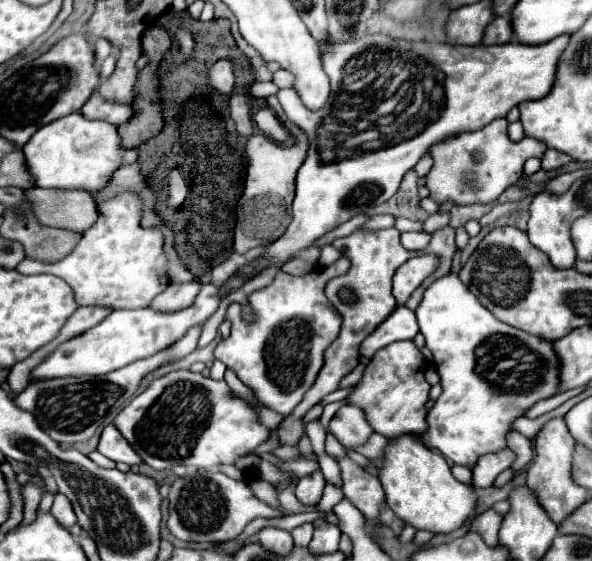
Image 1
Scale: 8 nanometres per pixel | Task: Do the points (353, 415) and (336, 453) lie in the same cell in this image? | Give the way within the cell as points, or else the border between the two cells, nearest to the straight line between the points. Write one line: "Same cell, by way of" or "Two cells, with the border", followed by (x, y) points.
Two cells, with the border (328, 432), (332, 433), (338, 439), (339, 443), (341, 443), (341, 445), (343, 445), (343, 447), (346, 448)

